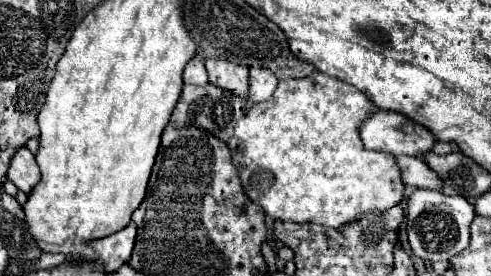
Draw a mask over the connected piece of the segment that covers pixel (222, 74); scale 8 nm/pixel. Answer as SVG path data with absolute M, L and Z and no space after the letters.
M206 59L204 61L210 83L222 87L242 99L248 99L248 67L236 65L226 59Z

